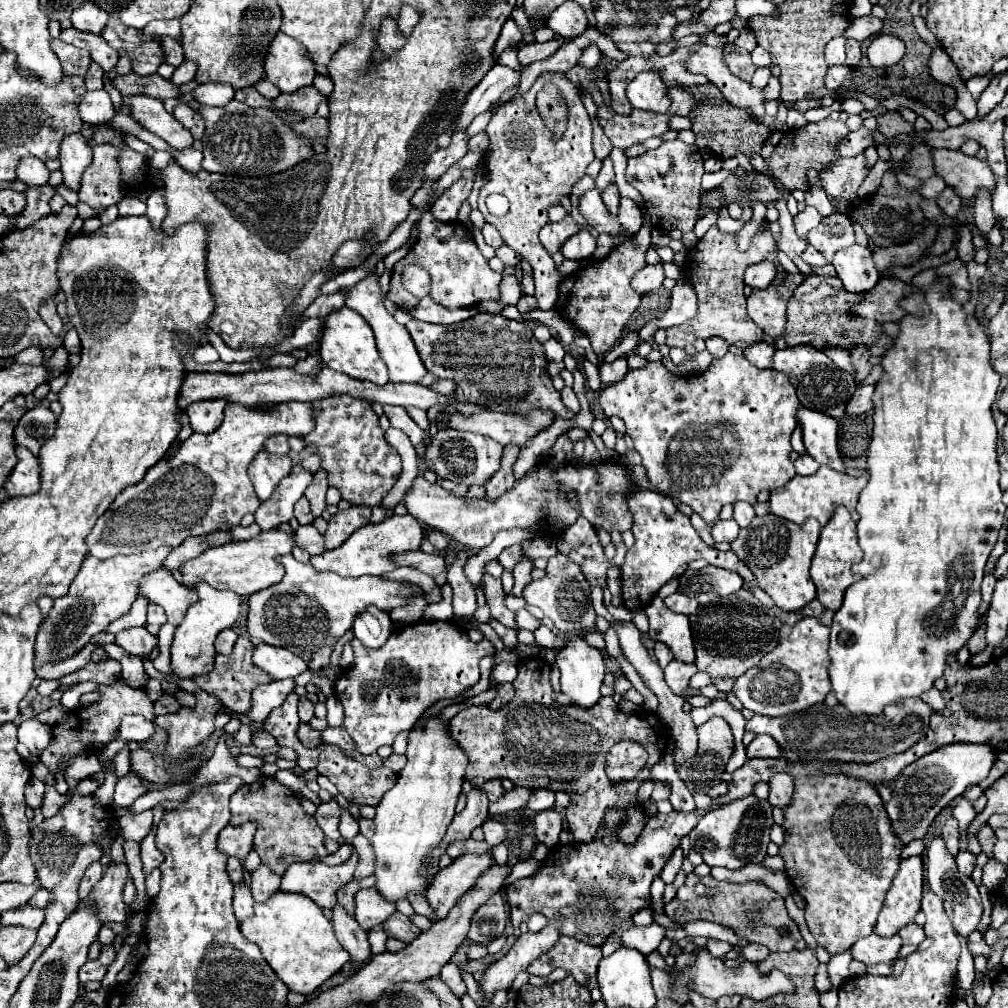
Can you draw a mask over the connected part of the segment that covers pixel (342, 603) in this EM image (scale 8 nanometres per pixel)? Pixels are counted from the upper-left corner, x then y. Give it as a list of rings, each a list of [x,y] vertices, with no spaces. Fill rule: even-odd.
[[[281,555],[275,557],[275,561],[285,567],[285,577],[247,599],[247,633],[261,643],[285,647],[297,657],[303,657],[313,673],[329,663],[335,643],[345,631],[351,629],[351,623],[367,605],[377,605],[379,609],[391,611],[423,595],[421,587],[417,585],[383,581],[381,577],[371,575],[357,579],[343,579],[335,573],[319,575],[309,563],[299,563],[293,555]],[[403,585],[415,589],[415,593],[411,597],[399,597],[399,589]]]

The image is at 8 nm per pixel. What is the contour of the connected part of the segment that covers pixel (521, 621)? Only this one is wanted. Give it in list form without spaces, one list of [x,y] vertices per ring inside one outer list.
[[[522,609],[516,613],[516,621],[519,629],[531,632],[534,632],[542,623],[540,619],[535,618],[526,609]]]

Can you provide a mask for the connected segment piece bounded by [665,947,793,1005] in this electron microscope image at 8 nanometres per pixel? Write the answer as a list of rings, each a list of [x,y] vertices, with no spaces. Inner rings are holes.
[[[707,947],[695,949],[693,955],[695,955],[695,961],[691,965],[687,965],[683,969],[679,969],[679,967],[665,969],[665,973],[671,977],[671,999],[677,1005],[689,1003],[689,989],[703,995],[703,997],[709,997],[709,999],[719,999],[725,995],[741,995],[741,997],[751,997],[755,1001],[773,997],[777,993],[791,993],[791,989],[793,989],[789,977],[783,977],[783,973],[779,973],[779,971],[771,971],[769,975],[761,975],[757,971],[757,965],[751,961],[745,961],[741,965],[741,969],[729,969],[729,967],[725,967],[725,963],[721,959],[713,957],[707,951]],[[673,975],[679,975],[679,977],[675,979]]]

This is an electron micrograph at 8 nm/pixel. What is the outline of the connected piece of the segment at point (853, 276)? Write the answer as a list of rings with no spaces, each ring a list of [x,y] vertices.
[[[857,243],[847,249],[841,249],[835,255],[833,267],[843,283],[843,289],[849,293],[871,291],[871,287],[879,281],[879,273],[873,265],[871,249],[861,247]]]

